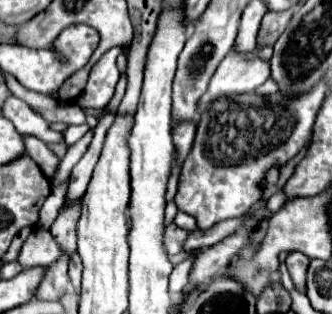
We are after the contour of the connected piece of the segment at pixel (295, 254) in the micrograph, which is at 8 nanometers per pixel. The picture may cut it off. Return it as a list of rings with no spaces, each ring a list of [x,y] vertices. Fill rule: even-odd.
[[[291,251],[285,259],[285,265],[291,273],[291,279],[293,279],[295,287],[305,291],[305,273],[307,273],[307,267],[309,267],[309,257],[299,253],[299,251]]]

